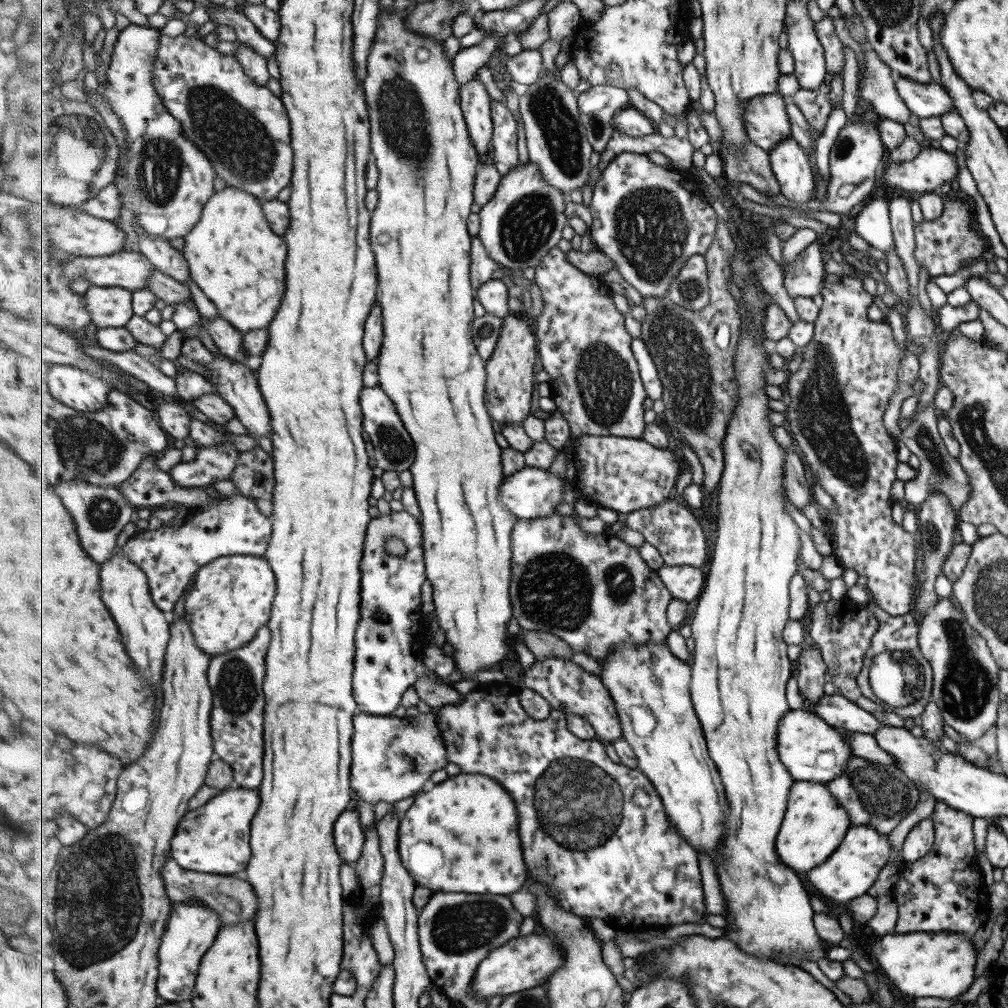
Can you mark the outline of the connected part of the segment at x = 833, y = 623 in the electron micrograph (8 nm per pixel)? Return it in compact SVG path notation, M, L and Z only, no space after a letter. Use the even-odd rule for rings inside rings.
M846 595L841 599L829 600L825 603L819 602L811 613L811 626L808 635L813 643L821 650L822 659L826 664L827 680L833 684L835 692L844 696L847 700L854 702L859 708L873 715L880 724L890 727L901 727L905 719L887 710L883 710L877 703L860 695L857 687L856 675L859 673L861 658L877 626L877 619L872 616L864 605L850 601Z

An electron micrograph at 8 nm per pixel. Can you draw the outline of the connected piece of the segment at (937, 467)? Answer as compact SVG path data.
M930 402L925 410L917 415L915 421L899 434L898 442L904 444L919 462L917 475L903 484L902 504L921 505L931 492L941 492L947 498L953 512L958 513L969 498L969 490L971 490L969 482L971 481L967 479L965 471L961 469L957 460L947 453L936 428L936 412L937 410Z

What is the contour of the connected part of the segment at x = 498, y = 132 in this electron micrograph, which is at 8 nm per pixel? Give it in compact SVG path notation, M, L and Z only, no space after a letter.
M491 100L492 117L494 120L494 135L492 140L494 165L503 175L508 175L519 166L519 152L517 152L517 123L513 112L503 101Z

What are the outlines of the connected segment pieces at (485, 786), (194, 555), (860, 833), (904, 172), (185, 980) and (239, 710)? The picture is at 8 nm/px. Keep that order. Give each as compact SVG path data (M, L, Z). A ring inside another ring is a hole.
M460 772L435 788L430 784L416 795L415 802L401 822L400 855L418 886L429 887L435 893L510 895L521 890L527 882L527 864L519 836L517 806L501 783L487 775Z
M244 495L226 496L219 504L211 504L198 510L180 527L164 527L152 530L141 529L121 547L150 580L154 603L166 614L177 606L193 576L215 559L233 555L265 557L273 538L272 517L263 513L255 501Z
M853 825L846 832L840 846L830 858L805 873L807 882L811 884L812 893L832 903L846 903L865 895L871 888L879 870L890 859L891 849L888 836L877 832L869 825Z
M927 146L905 162L888 162L884 158L876 177L883 186L900 188L912 197L930 190L938 191L941 184L957 176L957 170L954 154Z
M199 900L174 903L171 919L160 948L158 993L162 1002L187 1005L194 998L202 960L215 945L219 931L223 927L221 914L213 911L208 904Z
M261 628L249 646L212 657L210 687L214 692L212 735L216 757L228 762L234 770L236 786L257 789L264 779L264 719L266 715L266 656L272 641L270 628Z

